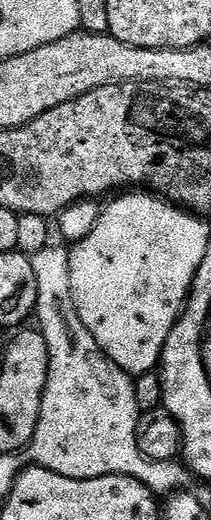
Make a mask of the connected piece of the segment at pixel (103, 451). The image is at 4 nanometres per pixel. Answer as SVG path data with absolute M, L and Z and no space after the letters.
M50 243L47 248L40 250L36 255L30 257L32 262L32 271L36 274L37 298L35 310L35 319L38 320L37 327L41 332L48 346L48 354L50 361L48 362L47 384L44 386L42 405L40 406L39 421L36 422L36 430L31 438L28 447L30 453L29 463L31 465L43 468L44 470L52 470L56 474L60 474L64 478L72 478L73 480L87 480L88 478L100 478L101 476L131 476L140 482L144 482L159 497L166 498L171 494L176 494L181 490L191 487L192 473L185 463L175 462L174 460L149 460L140 450L140 446L136 442L136 430L138 429L138 418L140 411L138 409L136 390L134 389L135 381L130 373L126 372L120 366L116 366L116 362L112 362L102 351L96 342L96 338L92 338L92 334L88 334L88 330L80 322L80 318L76 314L76 306L72 298L72 290L70 289L70 248L57 248L57 243Z

